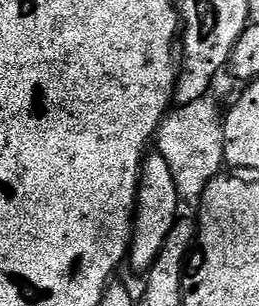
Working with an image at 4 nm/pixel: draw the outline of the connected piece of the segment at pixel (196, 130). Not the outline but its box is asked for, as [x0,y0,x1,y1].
[156,72,236,206]

